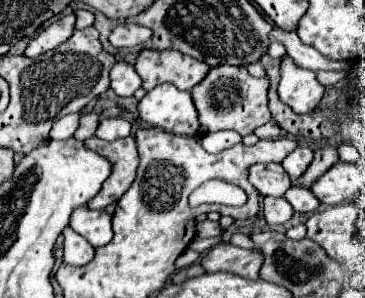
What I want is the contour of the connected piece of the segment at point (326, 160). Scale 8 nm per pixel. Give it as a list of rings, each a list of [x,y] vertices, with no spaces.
[[[323,147],[319,151],[315,151],[315,159],[313,163],[307,167],[307,171],[297,179],[299,187],[311,187],[313,181],[317,181],[331,165],[335,165],[339,161],[337,149],[335,147]]]

